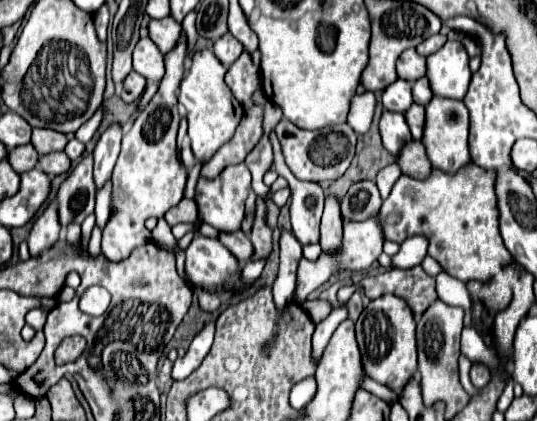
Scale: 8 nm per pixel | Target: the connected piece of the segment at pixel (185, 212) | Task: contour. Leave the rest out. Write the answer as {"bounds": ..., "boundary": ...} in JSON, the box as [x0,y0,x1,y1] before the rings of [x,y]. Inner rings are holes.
{"bounds":[166,198,198,224],"boundary":[[[184,198],[178,206],[174,206],[172,210],[166,212],[168,224],[180,224],[180,222],[190,224],[190,222],[194,222],[196,218],[198,218],[196,204],[194,204],[194,200],[188,200],[188,198]]]}

